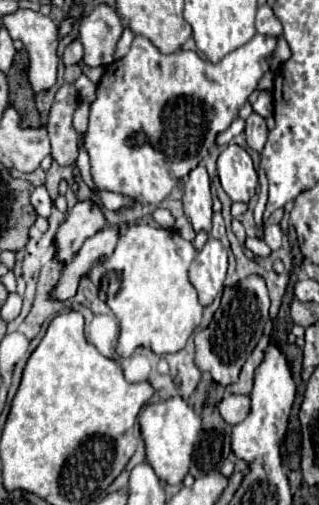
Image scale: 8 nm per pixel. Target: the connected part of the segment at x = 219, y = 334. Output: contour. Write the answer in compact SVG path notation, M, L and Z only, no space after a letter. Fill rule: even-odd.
M249 275L235 287L223 291L221 305L207 329L195 335L195 365L211 373L213 381L227 387L237 383L239 371L263 335L263 325L269 319L269 295L265 281L259 275Z

